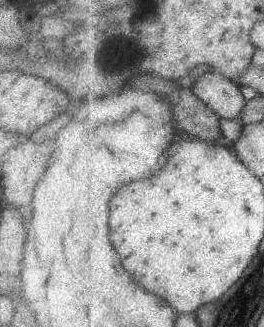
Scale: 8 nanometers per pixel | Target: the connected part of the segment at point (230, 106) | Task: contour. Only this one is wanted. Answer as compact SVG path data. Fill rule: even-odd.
M217 69L200 76L192 88L221 118L237 120L247 105L247 99L239 86Z

